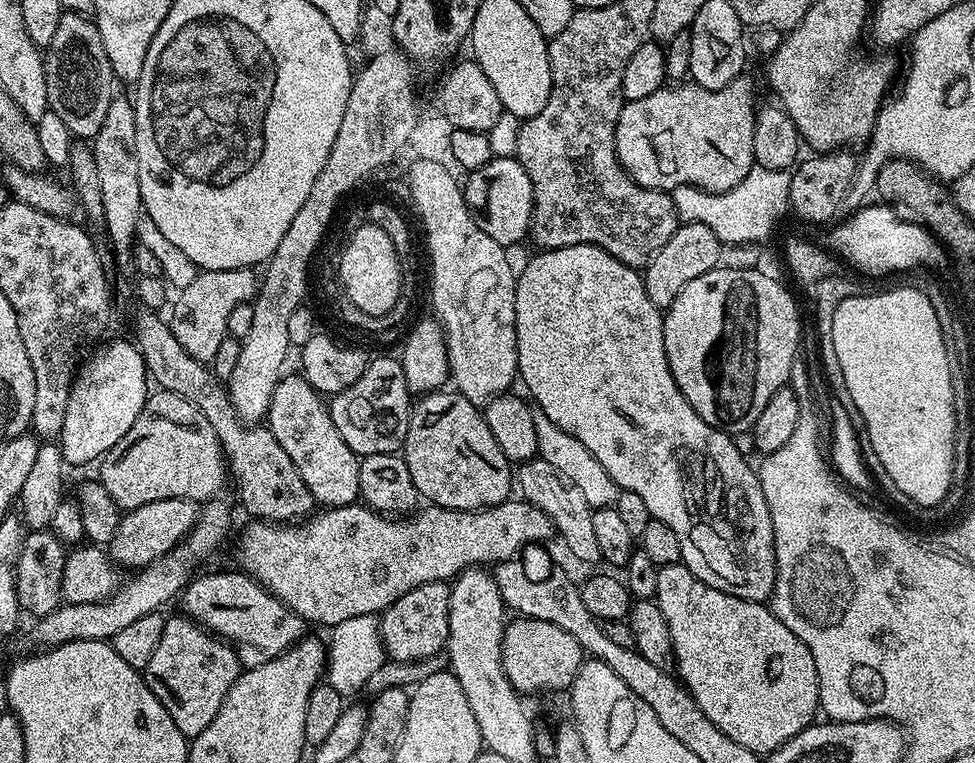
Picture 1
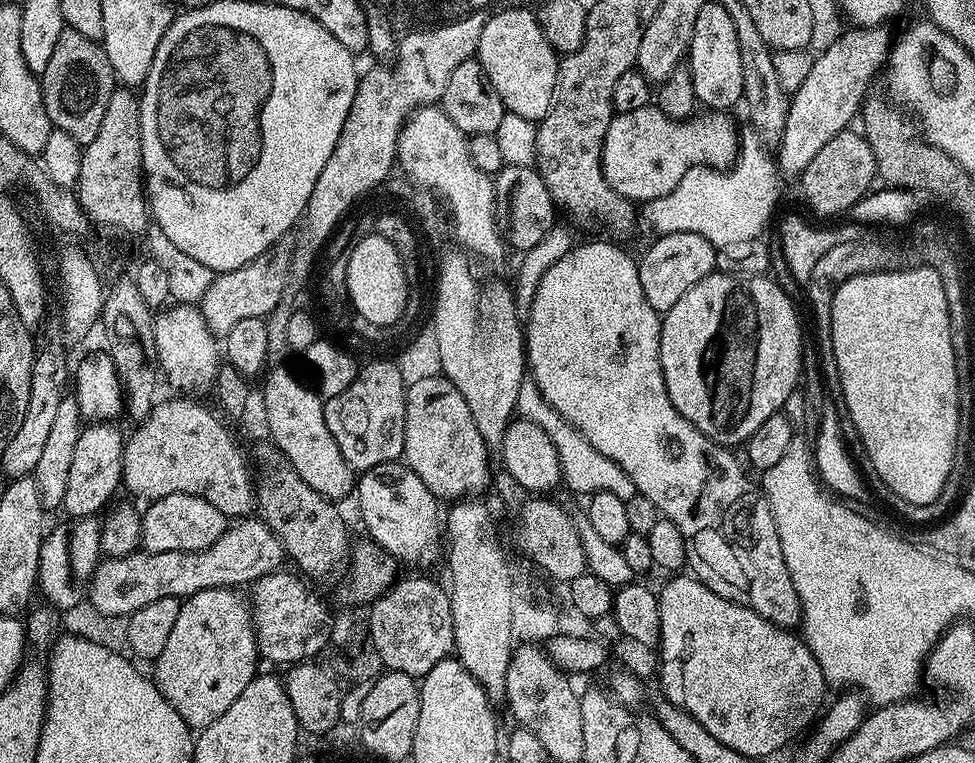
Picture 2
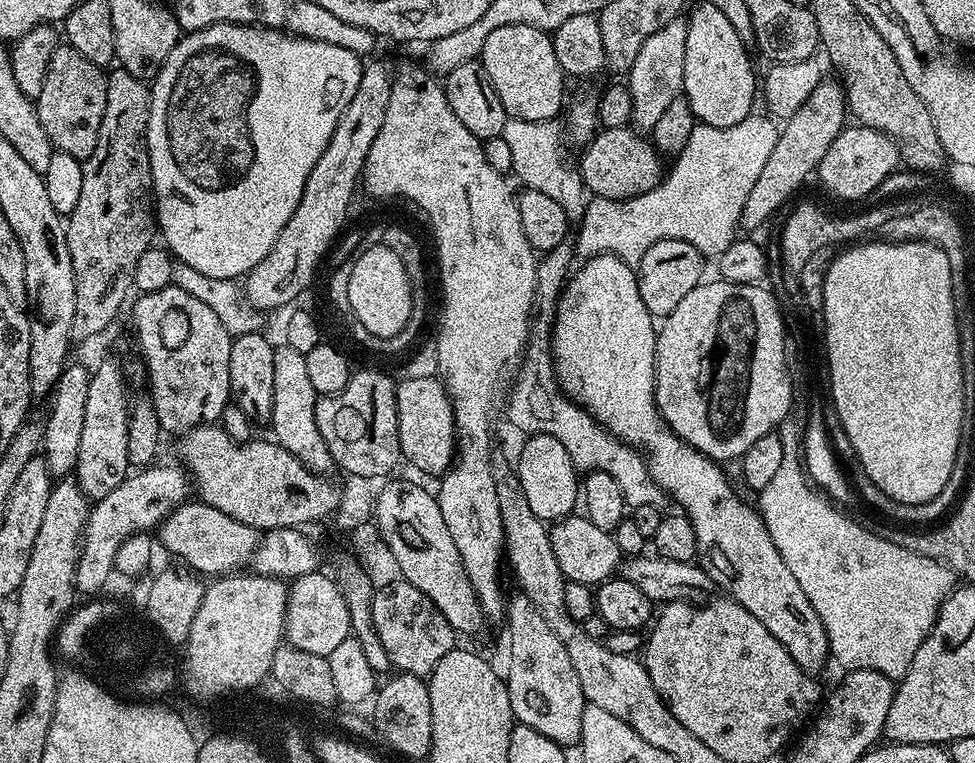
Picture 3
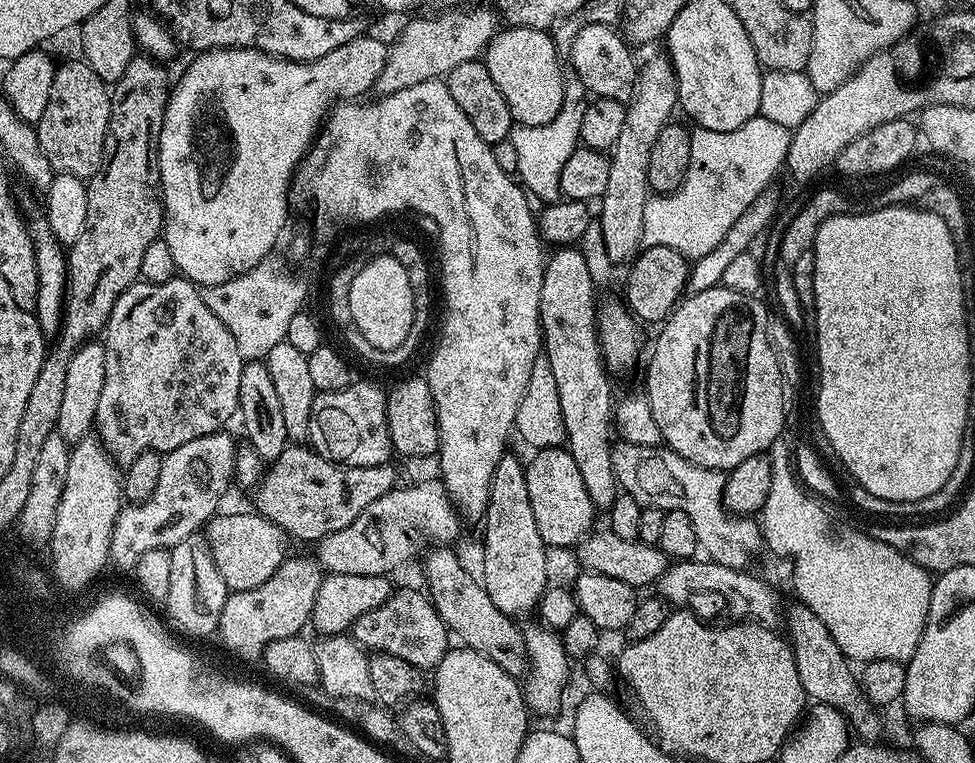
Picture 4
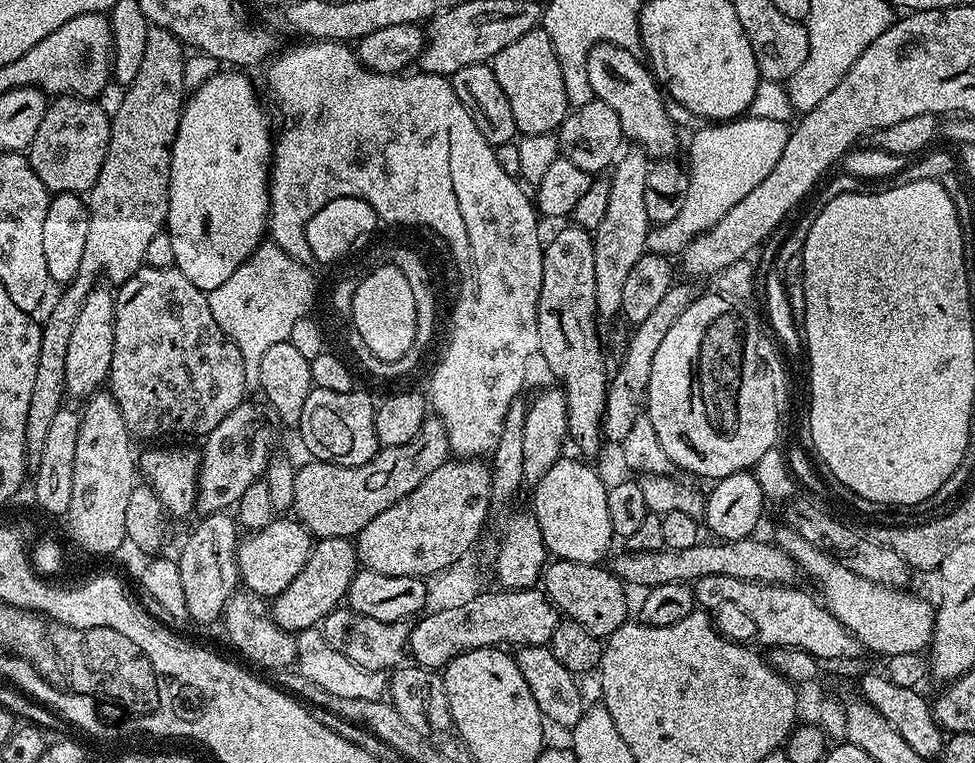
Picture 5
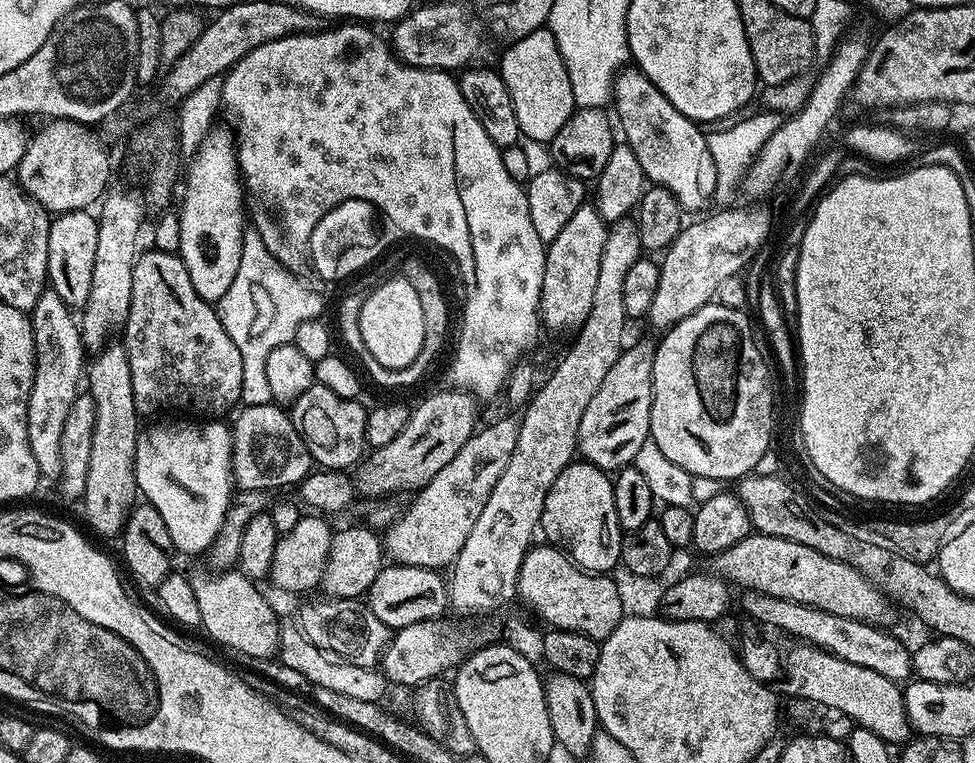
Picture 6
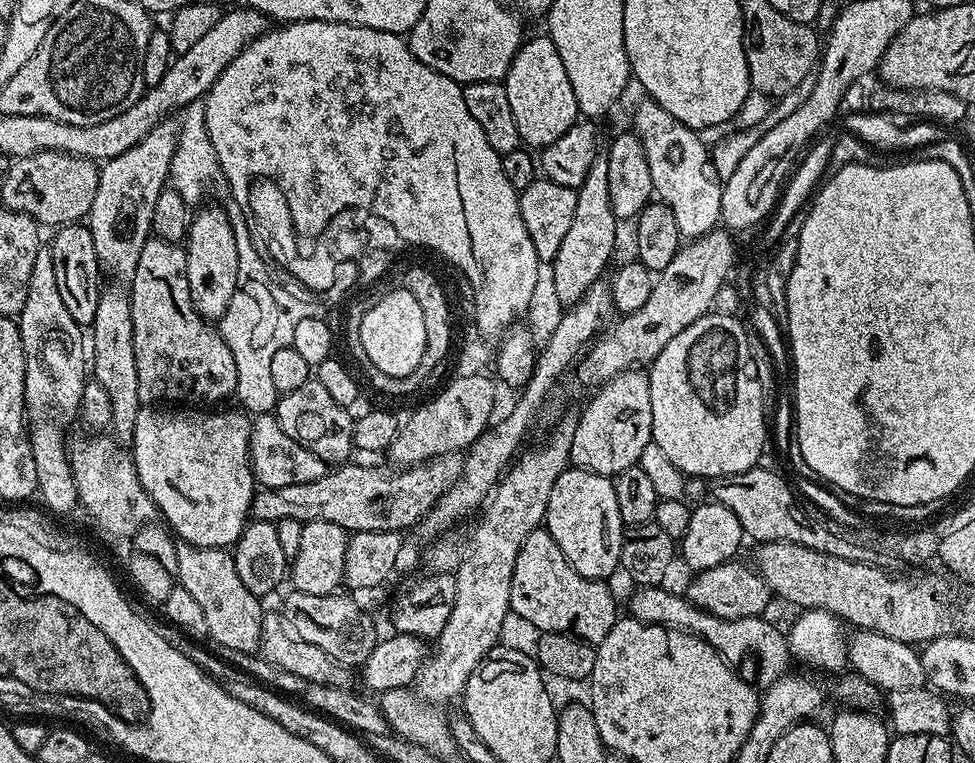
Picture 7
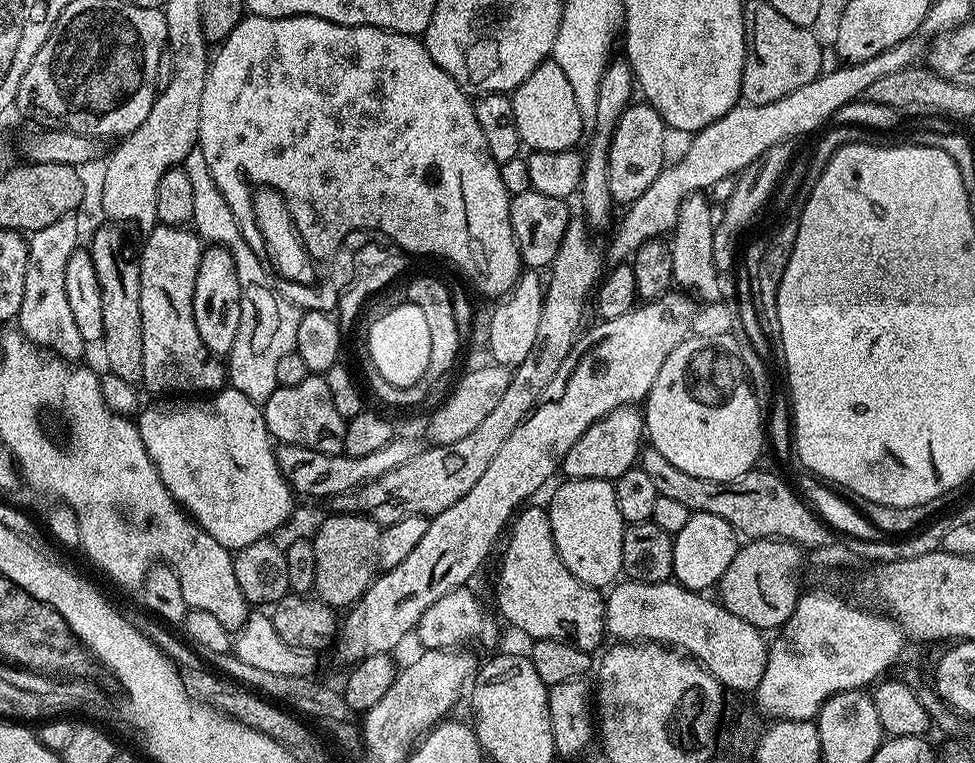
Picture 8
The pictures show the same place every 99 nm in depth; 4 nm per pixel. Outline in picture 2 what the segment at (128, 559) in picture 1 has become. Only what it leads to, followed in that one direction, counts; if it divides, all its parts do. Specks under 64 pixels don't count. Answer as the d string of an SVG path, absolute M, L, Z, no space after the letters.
M166 494L162 498L151 501L148 509L142 512L142 530L140 538L145 552L198 552L214 546L223 532L230 527L229 517L218 510L218 506L210 506L204 496L194 494Z

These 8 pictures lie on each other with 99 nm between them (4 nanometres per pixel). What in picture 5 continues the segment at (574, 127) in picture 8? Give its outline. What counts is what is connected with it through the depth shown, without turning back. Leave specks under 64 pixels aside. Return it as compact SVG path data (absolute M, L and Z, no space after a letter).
M538 26L518 42L510 42L506 50L498 53L490 62L498 82L502 85L502 90L506 90L506 98L510 101L510 110L514 110L514 122L516 131L521 137L523 136L544 136L547 132L555 133L560 124L564 121L570 111L566 86L562 82L562 66L556 57L554 46L550 42L550 34L544 32L543 27Z

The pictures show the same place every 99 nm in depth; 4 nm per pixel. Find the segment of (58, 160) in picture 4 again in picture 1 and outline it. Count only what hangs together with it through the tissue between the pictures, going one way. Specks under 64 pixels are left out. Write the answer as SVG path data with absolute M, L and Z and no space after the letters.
M64 12L43 57L50 111L66 122L73 137L93 138L101 129L114 97L110 58L106 58L106 46L102 46L102 34L98 34L95 19L82 12Z

